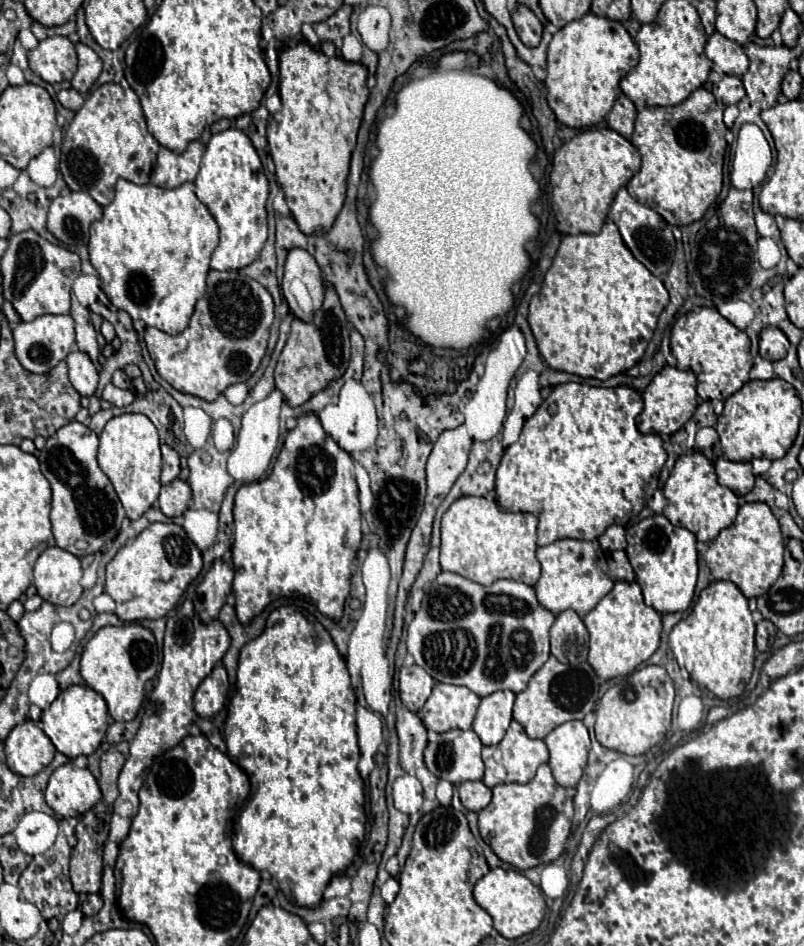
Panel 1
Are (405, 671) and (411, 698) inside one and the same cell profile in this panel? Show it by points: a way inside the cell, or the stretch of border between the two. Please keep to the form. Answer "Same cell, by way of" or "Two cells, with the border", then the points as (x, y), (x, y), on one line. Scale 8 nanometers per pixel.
Same cell, by way of (403, 676)

